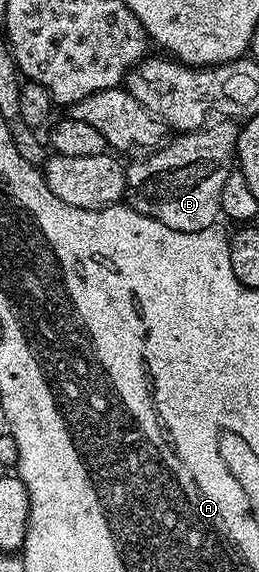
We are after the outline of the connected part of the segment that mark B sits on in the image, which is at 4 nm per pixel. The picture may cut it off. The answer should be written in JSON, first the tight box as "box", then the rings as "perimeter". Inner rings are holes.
{"box":[125,121,240,231],"perimeter":[[[216,121],[196,131],[173,136],[125,166],[127,206],[146,217],[162,221],[162,225],[175,231],[201,231],[215,227],[221,218],[222,185],[237,162],[236,142],[240,127],[232,121]]]}

